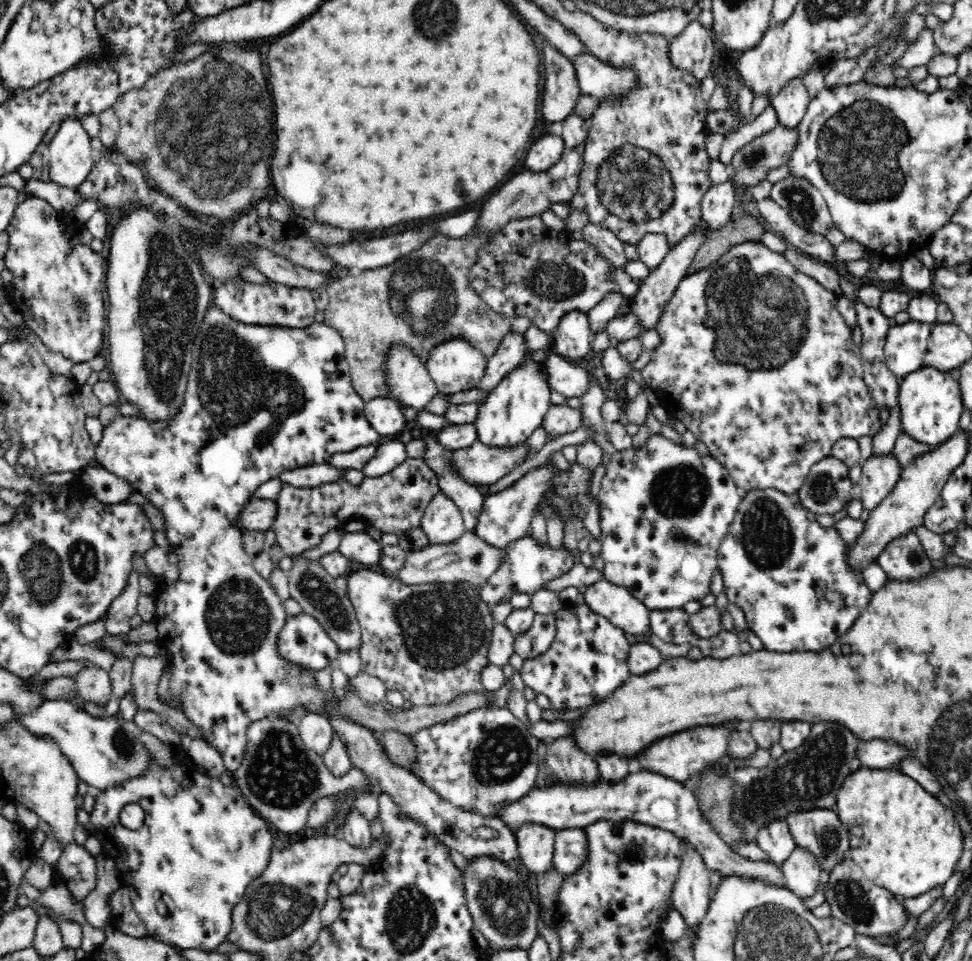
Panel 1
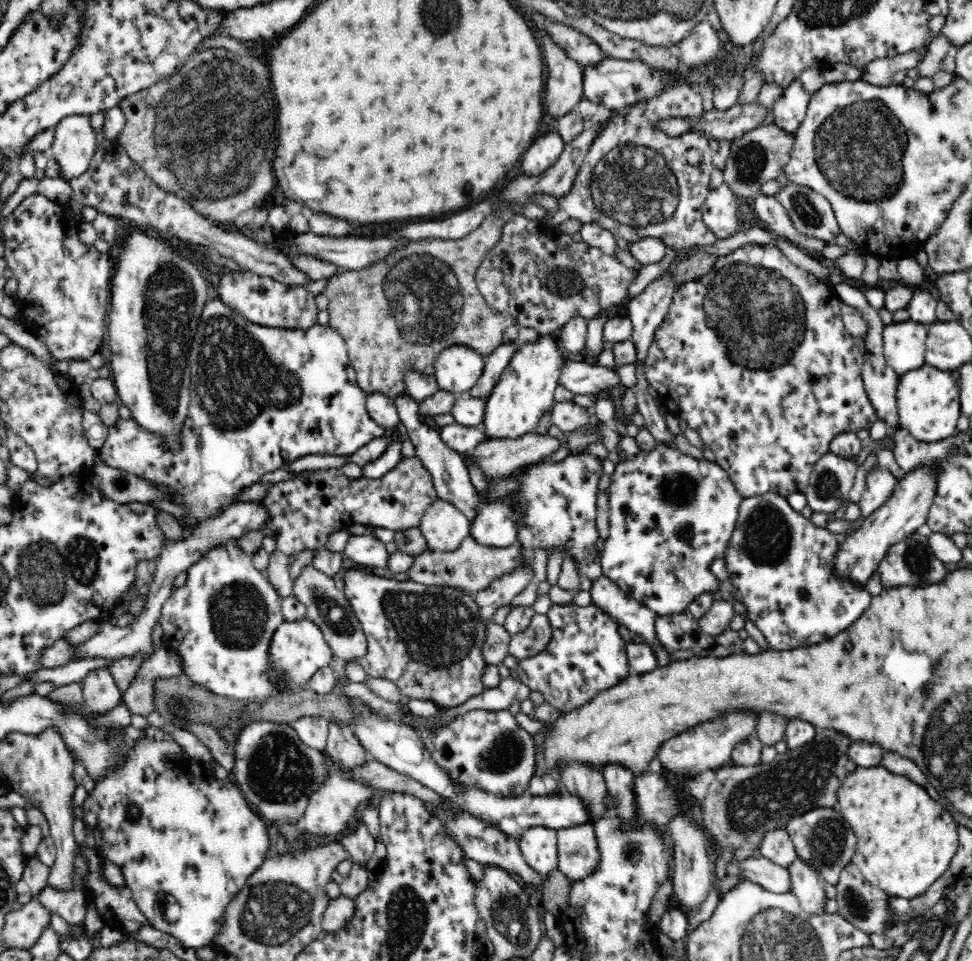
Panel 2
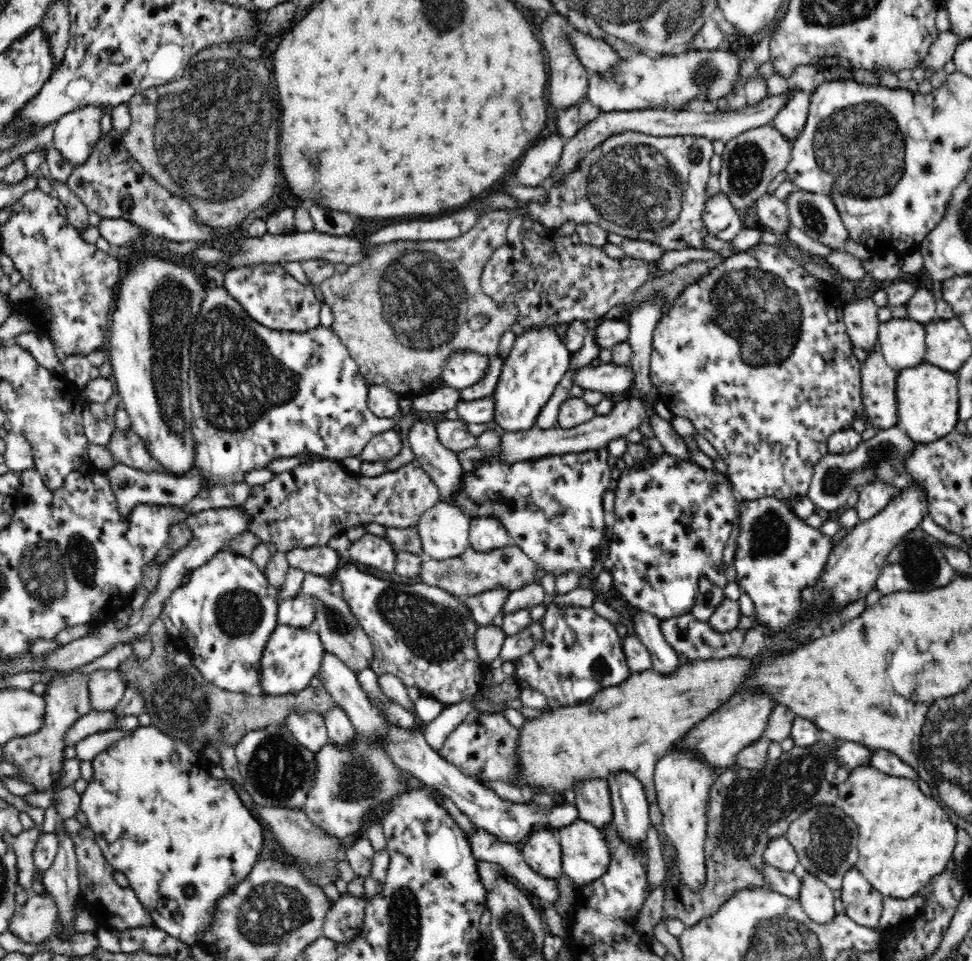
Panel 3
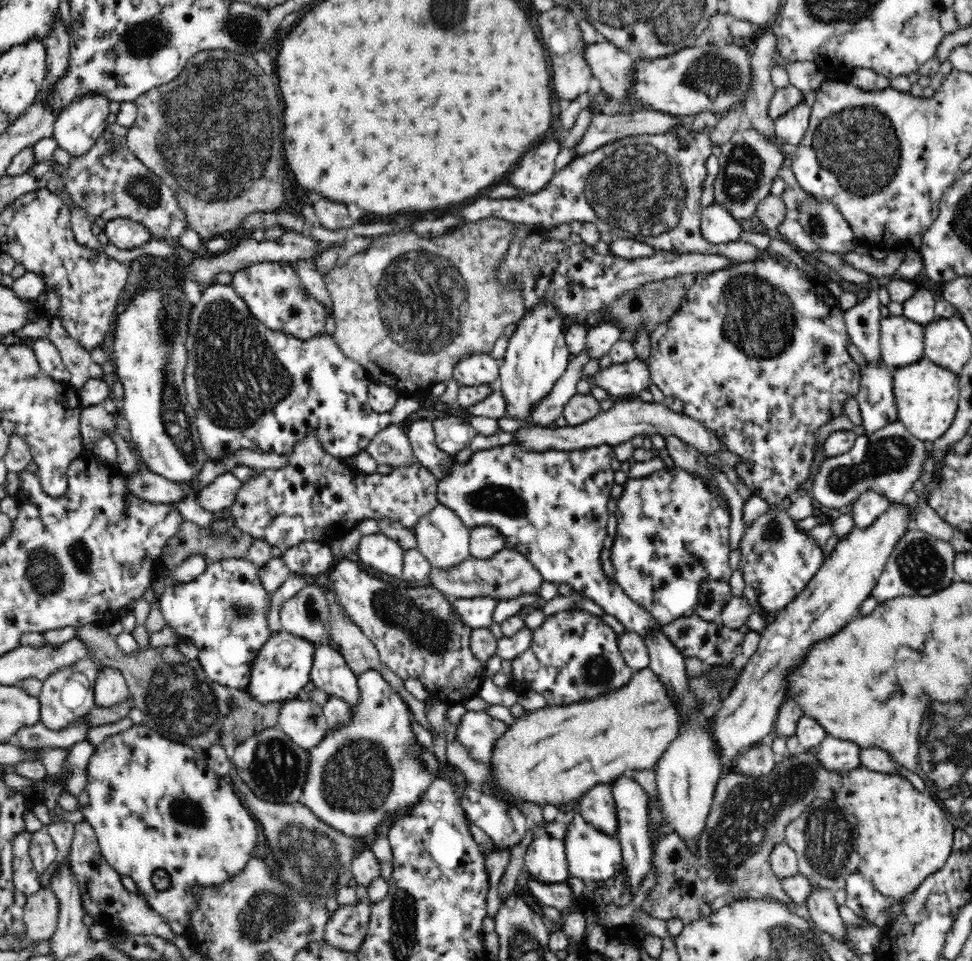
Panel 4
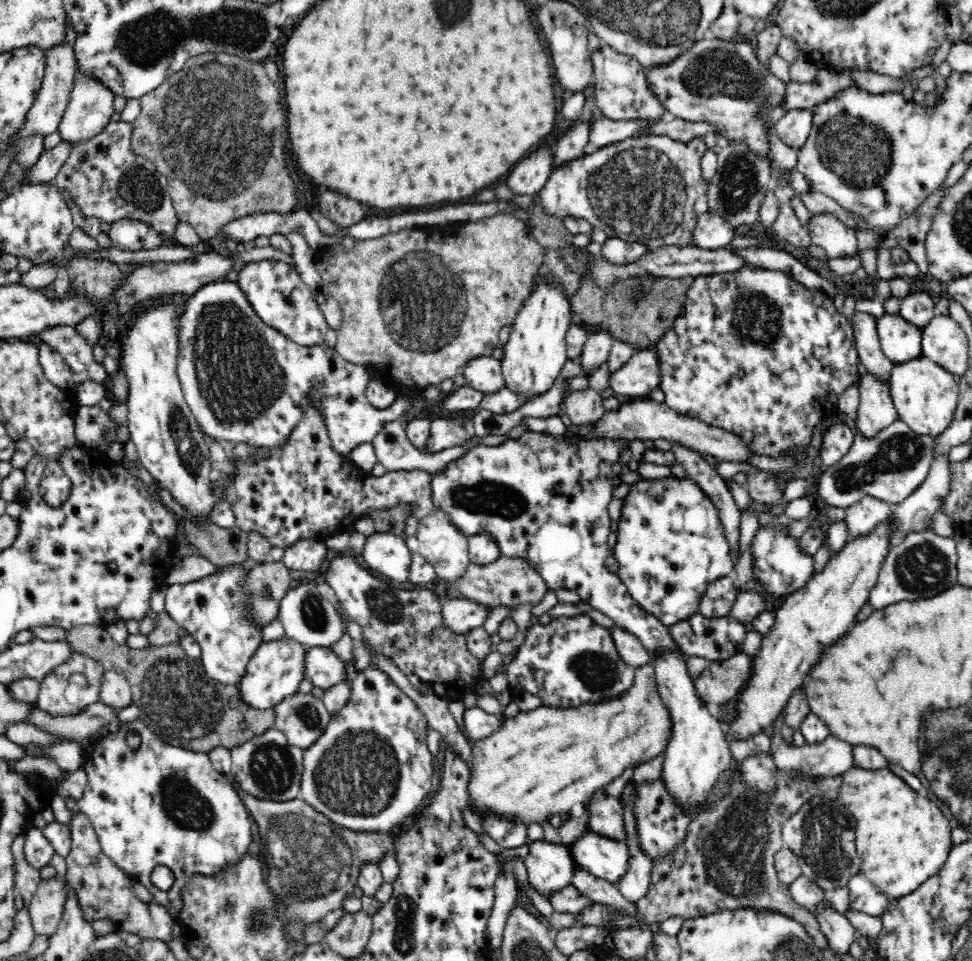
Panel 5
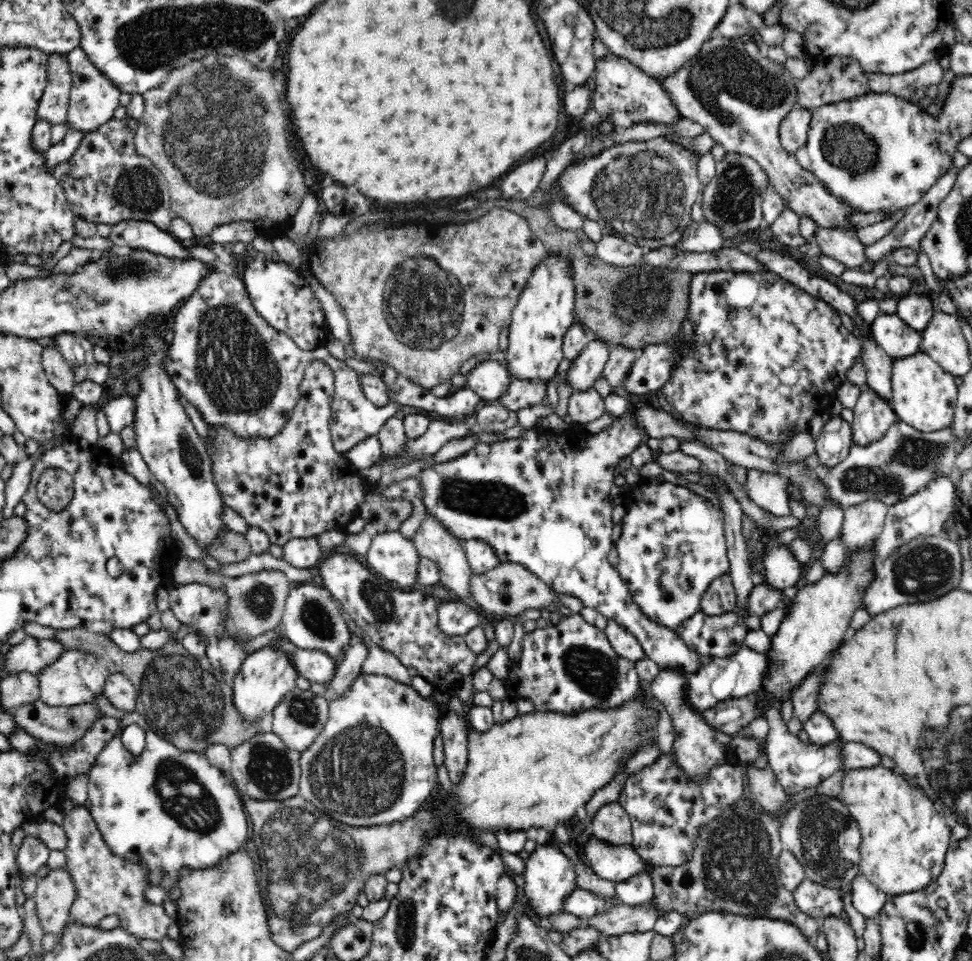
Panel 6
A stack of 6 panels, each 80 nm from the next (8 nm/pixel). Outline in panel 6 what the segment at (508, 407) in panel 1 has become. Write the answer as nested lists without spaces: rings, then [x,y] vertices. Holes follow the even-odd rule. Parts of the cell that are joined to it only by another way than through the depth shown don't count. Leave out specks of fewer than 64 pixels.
[[[550,254],[531,271],[526,286],[512,312],[509,326],[509,344],[504,366],[510,382],[540,381],[548,383],[557,374],[558,366],[565,356],[563,338],[566,331],[576,323],[574,313],[574,284],[570,276],[570,257]]]

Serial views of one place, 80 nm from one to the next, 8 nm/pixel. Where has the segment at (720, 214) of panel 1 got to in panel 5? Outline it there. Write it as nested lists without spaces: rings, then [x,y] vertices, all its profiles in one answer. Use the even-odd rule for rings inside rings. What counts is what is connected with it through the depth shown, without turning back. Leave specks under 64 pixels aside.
[[[708,212],[698,215],[694,230],[694,245],[700,249],[719,250],[730,245],[738,237],[733,228],[720,215]]]

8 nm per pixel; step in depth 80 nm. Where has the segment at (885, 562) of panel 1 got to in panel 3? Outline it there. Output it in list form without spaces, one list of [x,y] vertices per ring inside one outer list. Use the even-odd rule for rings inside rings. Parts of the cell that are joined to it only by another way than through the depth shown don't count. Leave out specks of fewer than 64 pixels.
[[[920,527],[911,530],[892,550],[886,558],[886,564],[882,566],[878,575],[875,588],[885,596],[896,593],[898,590],[916,590],[928,592],[946,586],[953,580],[956,572],[951,564],[944,559],[944,553],[938,545],[938,540]]]

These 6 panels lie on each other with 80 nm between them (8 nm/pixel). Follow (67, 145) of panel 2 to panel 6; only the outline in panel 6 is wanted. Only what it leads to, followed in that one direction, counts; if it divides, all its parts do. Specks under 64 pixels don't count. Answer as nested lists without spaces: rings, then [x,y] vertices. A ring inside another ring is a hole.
[[[80,47],[70,50],[67,54],[72,75],[72,88],[70,89],[69,107],[67,110],[66,132],[69,130],[80,131],[84,134],[95,131],[99,126],[106,124],[113,118],[113,112],[119,107],[120,89],[110,82],[106,75],[100,73],[84,55]]]

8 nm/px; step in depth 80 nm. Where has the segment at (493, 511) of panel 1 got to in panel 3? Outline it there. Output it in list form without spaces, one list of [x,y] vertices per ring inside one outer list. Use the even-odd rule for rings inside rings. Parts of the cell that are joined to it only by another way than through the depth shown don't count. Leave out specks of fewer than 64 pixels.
[[[494,516],[475,517],[470,521],[469,544],[478,552],[510,546],[513,543],[501,520]]]

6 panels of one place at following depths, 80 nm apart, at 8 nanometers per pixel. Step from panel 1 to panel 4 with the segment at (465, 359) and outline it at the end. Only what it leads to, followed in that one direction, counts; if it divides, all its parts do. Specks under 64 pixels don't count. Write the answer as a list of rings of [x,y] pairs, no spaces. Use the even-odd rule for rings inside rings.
[[[472,354],[453,370],[453,378],[461,389],[467,386],[492,385],[496,388],[499,361],[490,355]]]

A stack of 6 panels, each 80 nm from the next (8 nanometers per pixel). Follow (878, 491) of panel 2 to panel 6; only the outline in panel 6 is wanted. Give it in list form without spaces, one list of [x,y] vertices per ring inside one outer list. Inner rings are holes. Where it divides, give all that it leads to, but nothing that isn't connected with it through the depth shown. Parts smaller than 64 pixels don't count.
[[[864,500],[844,509],[841,534],[847,550],[856,552],[882,532],[889,505],[880,500]]]

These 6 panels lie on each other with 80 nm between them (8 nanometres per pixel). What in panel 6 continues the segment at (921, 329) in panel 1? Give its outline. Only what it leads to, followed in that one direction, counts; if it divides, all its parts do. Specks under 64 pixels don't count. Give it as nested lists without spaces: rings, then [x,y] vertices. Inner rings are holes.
[[[880,313],[872,322],[871,331],[878,346],[894,360],[921,350],[921,332],[910,328],[897,314]]]

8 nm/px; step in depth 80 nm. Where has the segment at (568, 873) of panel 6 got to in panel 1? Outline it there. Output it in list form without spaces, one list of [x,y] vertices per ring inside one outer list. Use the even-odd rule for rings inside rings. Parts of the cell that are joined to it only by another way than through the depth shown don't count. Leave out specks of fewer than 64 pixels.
[[[524,822],[518,826],[514,838],[524,871],[536,874],[552,867],[556,833],[557,829],[537,822]]]

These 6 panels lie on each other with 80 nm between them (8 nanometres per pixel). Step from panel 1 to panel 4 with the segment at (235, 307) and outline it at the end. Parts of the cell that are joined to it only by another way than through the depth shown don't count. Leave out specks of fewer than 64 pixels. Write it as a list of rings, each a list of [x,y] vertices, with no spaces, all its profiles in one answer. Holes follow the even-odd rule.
[[[261,262],[243,267],[231,273],[229,285],[234,287],[250,313],[270,330],[282,331],[302,341],[325,332],[325,307],[309,293],[300,275],[289,263]]]

